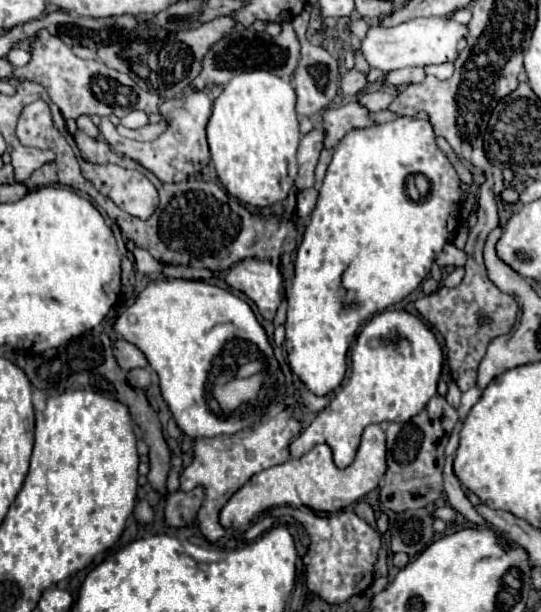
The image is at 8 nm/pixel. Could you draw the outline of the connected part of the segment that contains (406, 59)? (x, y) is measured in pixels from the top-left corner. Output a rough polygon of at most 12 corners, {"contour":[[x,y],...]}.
{"contour":[[413,18],[367,30],[359,50],[391,72],[455,60],[467,28]]}

